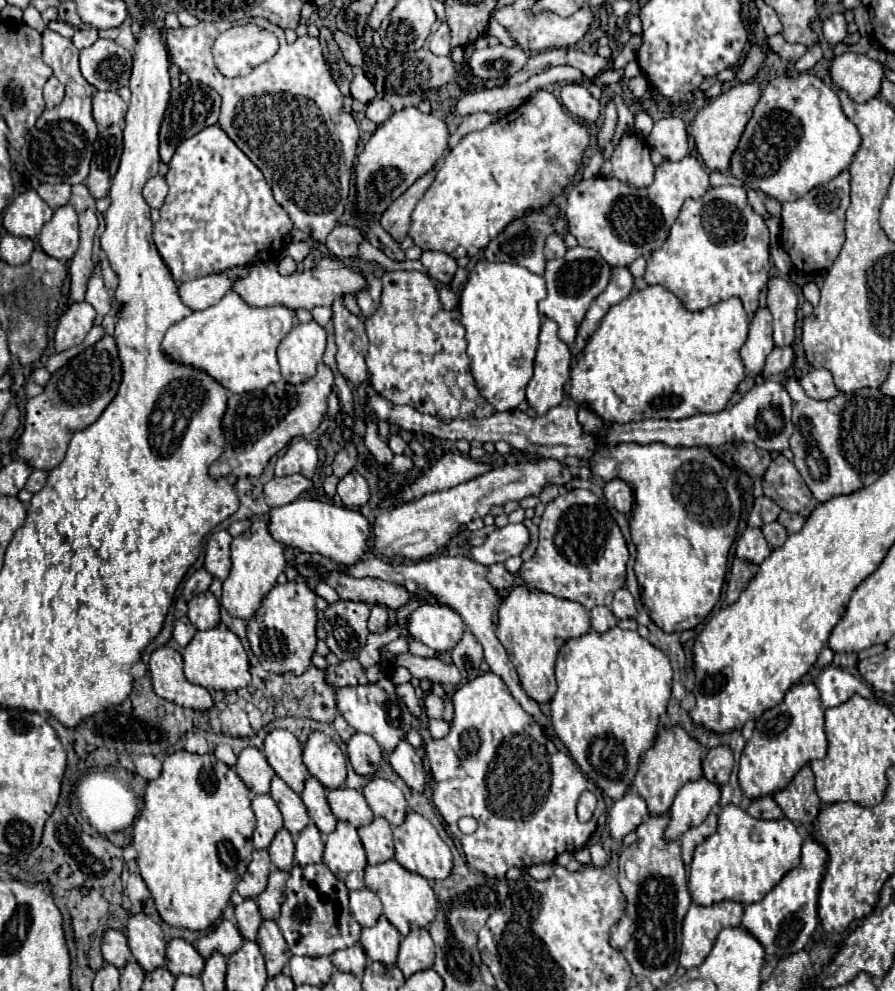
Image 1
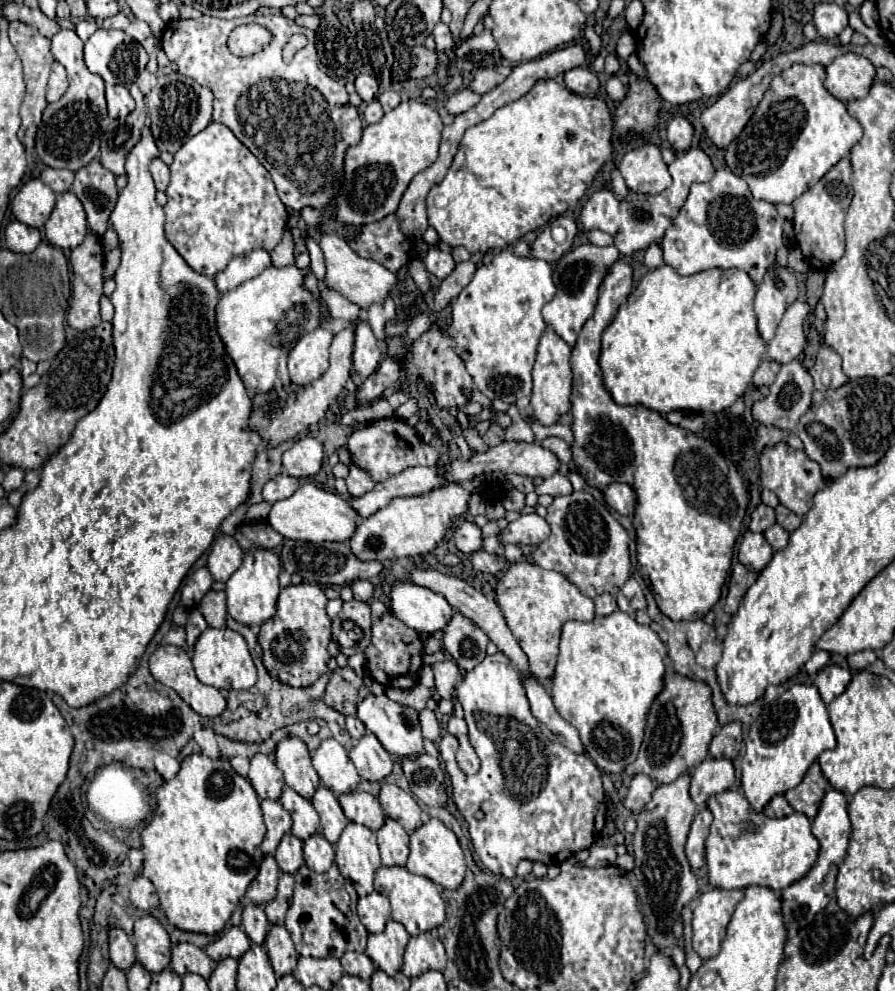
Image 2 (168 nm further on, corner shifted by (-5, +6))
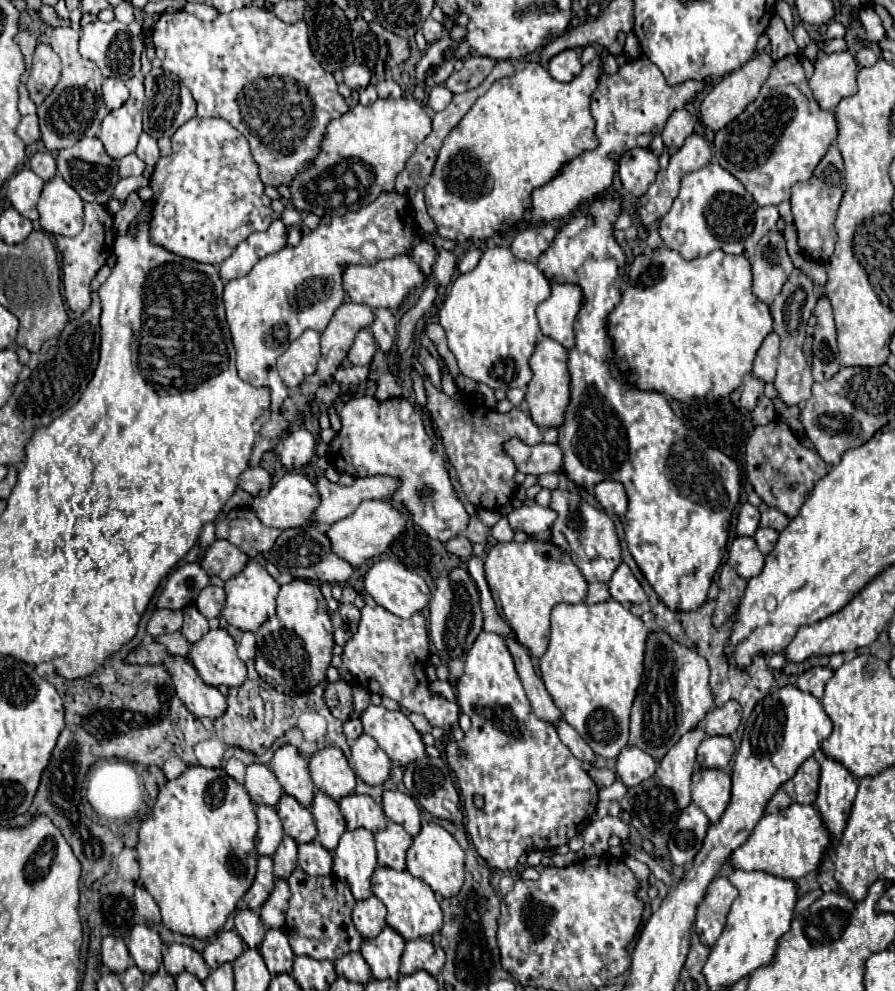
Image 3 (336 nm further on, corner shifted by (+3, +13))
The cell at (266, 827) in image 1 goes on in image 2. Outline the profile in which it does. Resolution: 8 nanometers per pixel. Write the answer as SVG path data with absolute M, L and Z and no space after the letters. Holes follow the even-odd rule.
M270 799L262 801L262 815L264 815L266 829L268 829L262 841L262 851L264 855L274 855L280 839L286 833L290 833L292 819L290 819L290 813L278 801L270 801Z

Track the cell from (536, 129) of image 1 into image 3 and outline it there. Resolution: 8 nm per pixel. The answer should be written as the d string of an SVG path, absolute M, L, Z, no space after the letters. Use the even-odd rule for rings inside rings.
M600 58L586 64L572 82L556 82L538 62L516 62L516 74L502 78L476 100L460 124L446 136L430 182L424 188L426 208L438 226L442 238L478 244L496 238L500 232L522 222L526 210L532 210L532 192L552 178L576 156L594 150L598 138L594 134L594 118L590 114L592 92L600 76Z

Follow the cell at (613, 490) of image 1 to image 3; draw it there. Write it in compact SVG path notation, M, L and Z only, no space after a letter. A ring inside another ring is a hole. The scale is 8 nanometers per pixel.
M604 480L604 482L598 482L594 486L594 496L596 500L602 504L604 510L612 510L614 514L622 516L628 508L628 498L626 498L626 490L620 482L616 480Z

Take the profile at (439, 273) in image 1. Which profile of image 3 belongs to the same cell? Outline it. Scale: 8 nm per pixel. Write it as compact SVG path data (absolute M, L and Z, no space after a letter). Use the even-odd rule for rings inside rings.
M420 242L414 250L412 250L412 258L414 262L422 268L422 272L426 276L432 274L432 266L434 266L434 260L436 260L436 250L430 242Z

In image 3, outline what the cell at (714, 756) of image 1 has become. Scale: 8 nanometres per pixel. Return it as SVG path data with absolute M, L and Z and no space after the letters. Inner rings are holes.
M726 702L722 708L714 708L706 714L702 726L708 736L732 736L740 724L742 708L738 702Z

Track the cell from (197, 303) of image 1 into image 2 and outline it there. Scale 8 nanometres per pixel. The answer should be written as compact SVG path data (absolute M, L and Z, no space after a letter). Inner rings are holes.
M258 249L248 255L240 255L232 259L230 265L214 277L214 281L218 291L226 293L236 289L244 281L258 277L266 267L270 267L270 253L266 249Z

